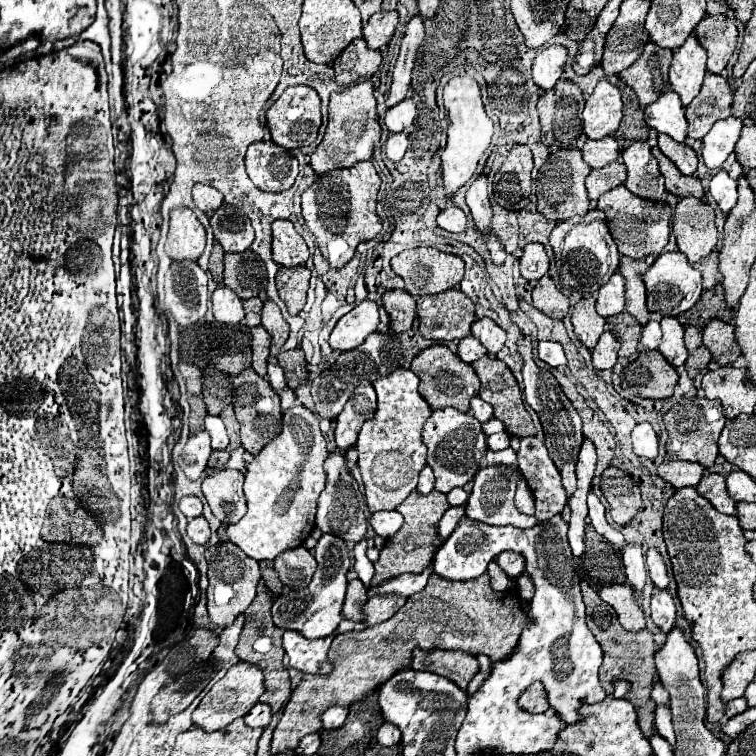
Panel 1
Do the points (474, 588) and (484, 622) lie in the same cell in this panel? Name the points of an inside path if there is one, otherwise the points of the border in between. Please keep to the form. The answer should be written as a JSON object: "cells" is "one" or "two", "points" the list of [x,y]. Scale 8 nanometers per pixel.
{"cells":"one","points":[[481,597]]}

